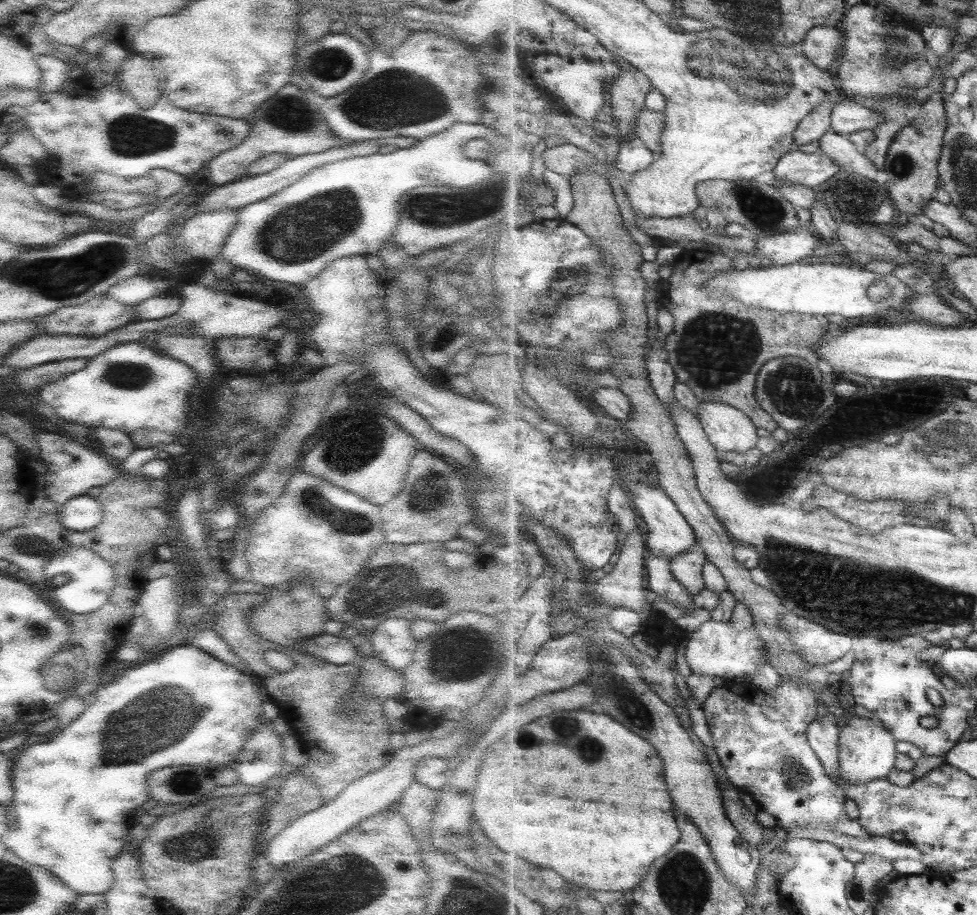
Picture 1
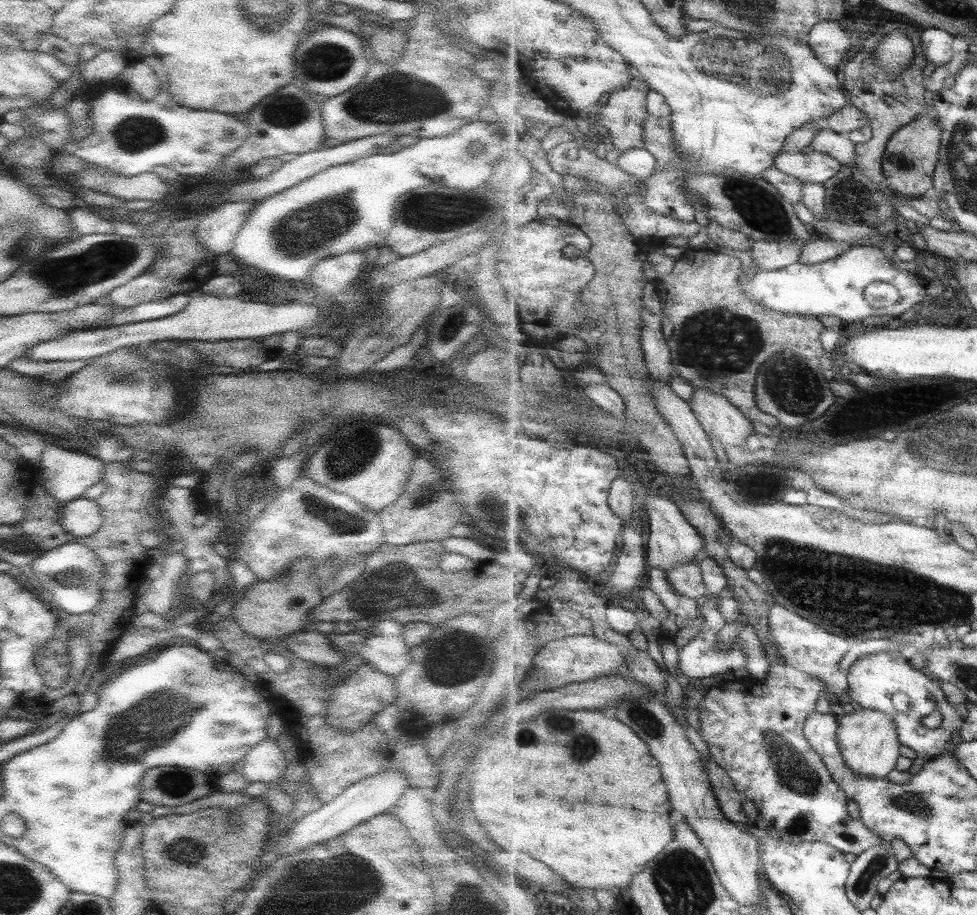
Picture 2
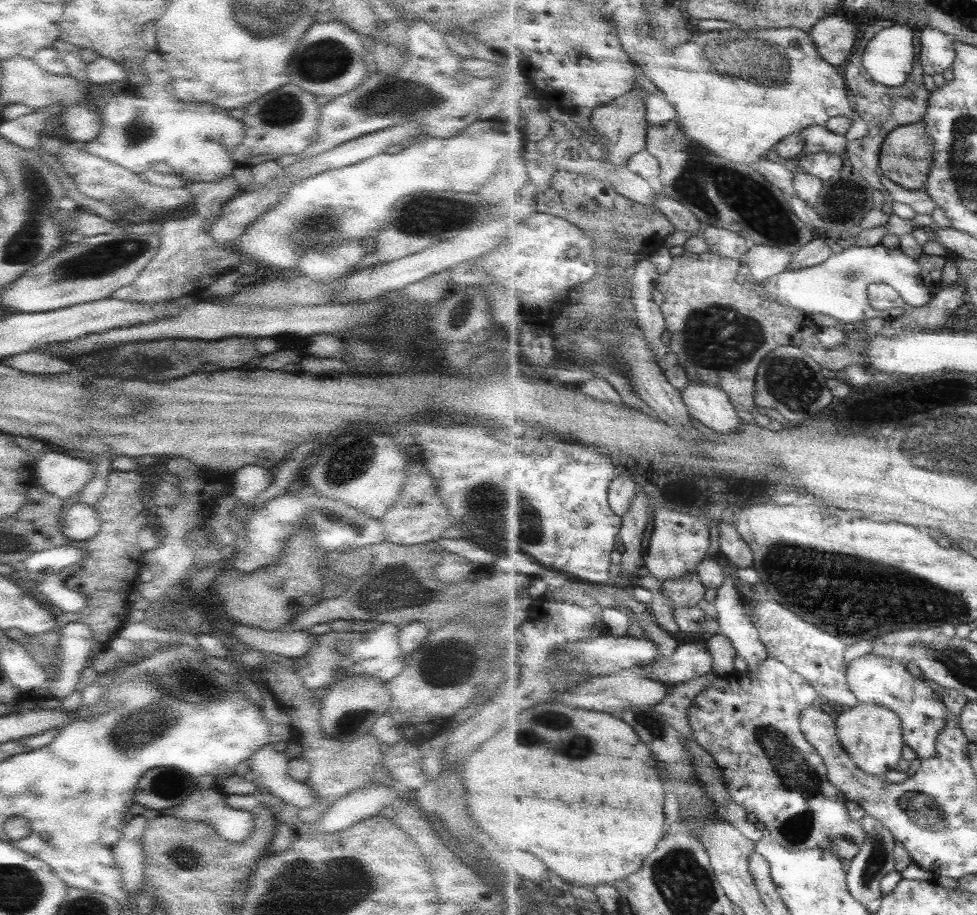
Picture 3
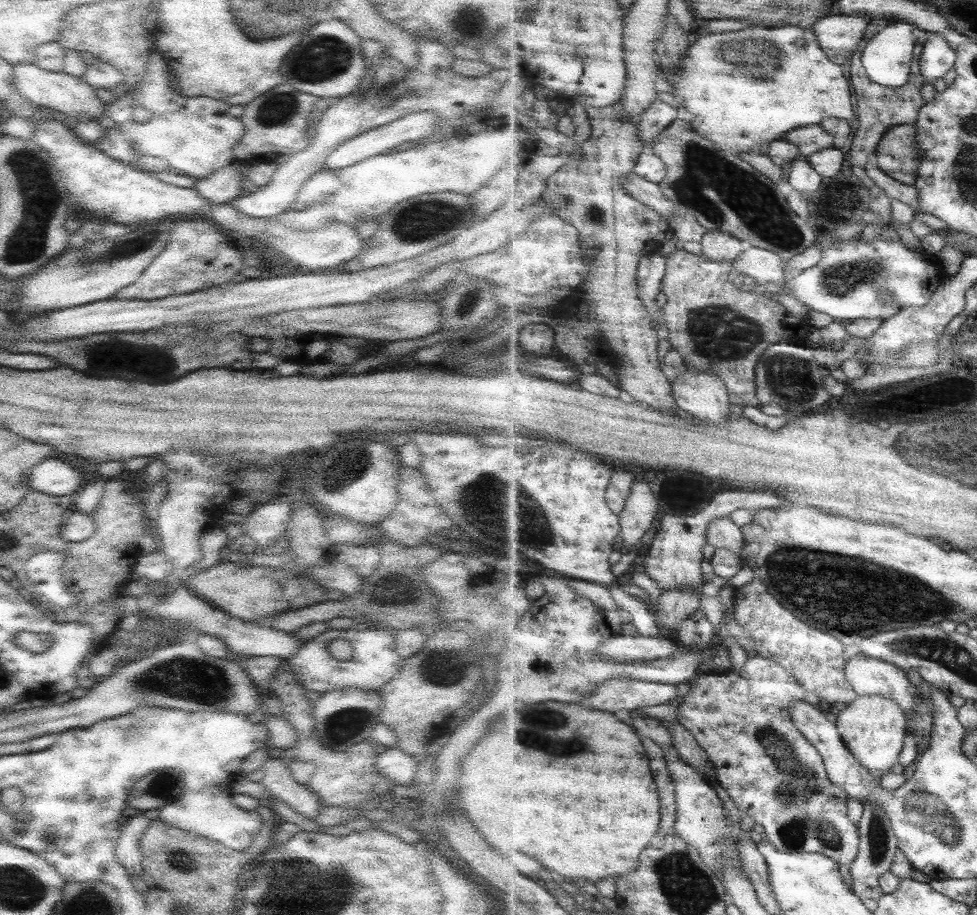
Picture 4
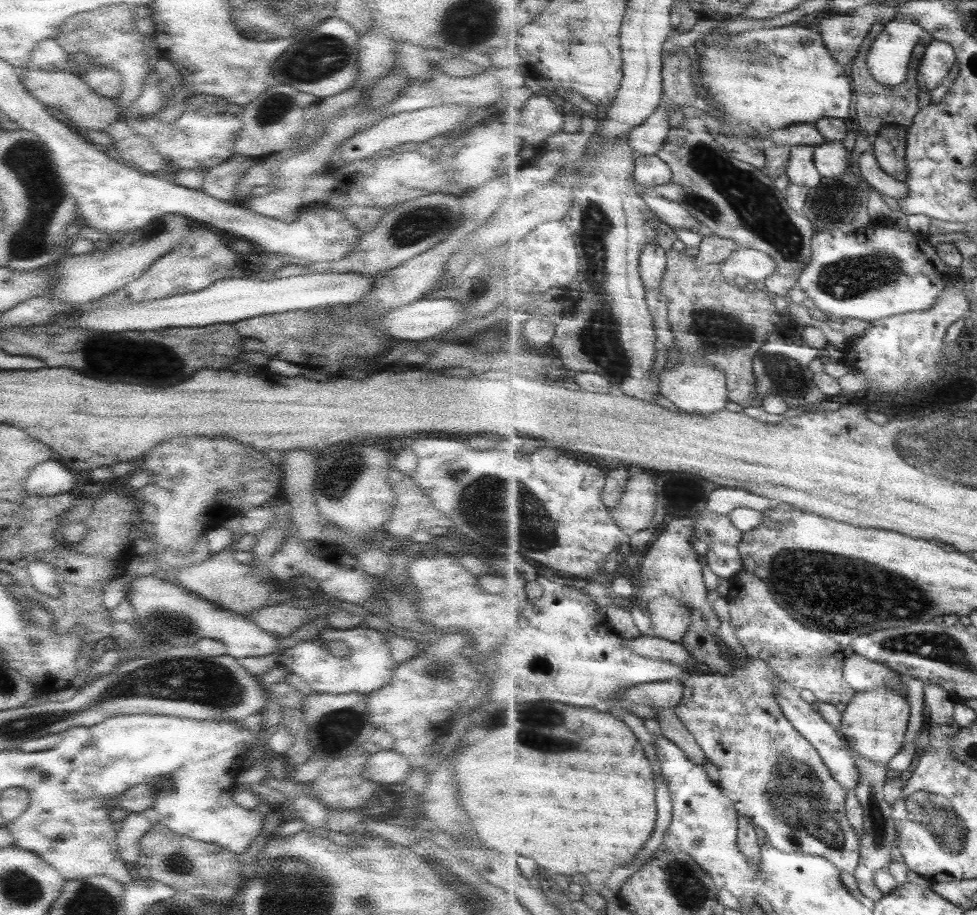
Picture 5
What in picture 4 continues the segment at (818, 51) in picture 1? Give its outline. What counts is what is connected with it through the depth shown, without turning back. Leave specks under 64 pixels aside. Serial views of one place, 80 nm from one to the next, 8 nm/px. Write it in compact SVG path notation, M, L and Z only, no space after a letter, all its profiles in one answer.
M865 13L827 15L814 24L813 32L830 58L837 64L843 64L864 39L869 20L870 17Z

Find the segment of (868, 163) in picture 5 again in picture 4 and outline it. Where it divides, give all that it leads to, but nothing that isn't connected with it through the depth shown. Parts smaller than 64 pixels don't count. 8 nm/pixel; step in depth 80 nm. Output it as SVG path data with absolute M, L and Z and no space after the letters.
M876 155L871 156L866 166L869 178L878 184L892 200L897 200L913 209L919 208L918 190L915 185L908 185L889 176L877 162Z

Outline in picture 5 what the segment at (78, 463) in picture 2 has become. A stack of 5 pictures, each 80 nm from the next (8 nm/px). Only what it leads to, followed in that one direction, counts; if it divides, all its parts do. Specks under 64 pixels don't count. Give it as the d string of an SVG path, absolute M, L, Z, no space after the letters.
M49 460L38 464L25 481L27 496L43 497L69 493L74 487L73 474L76 471L61 464L61 461Z

